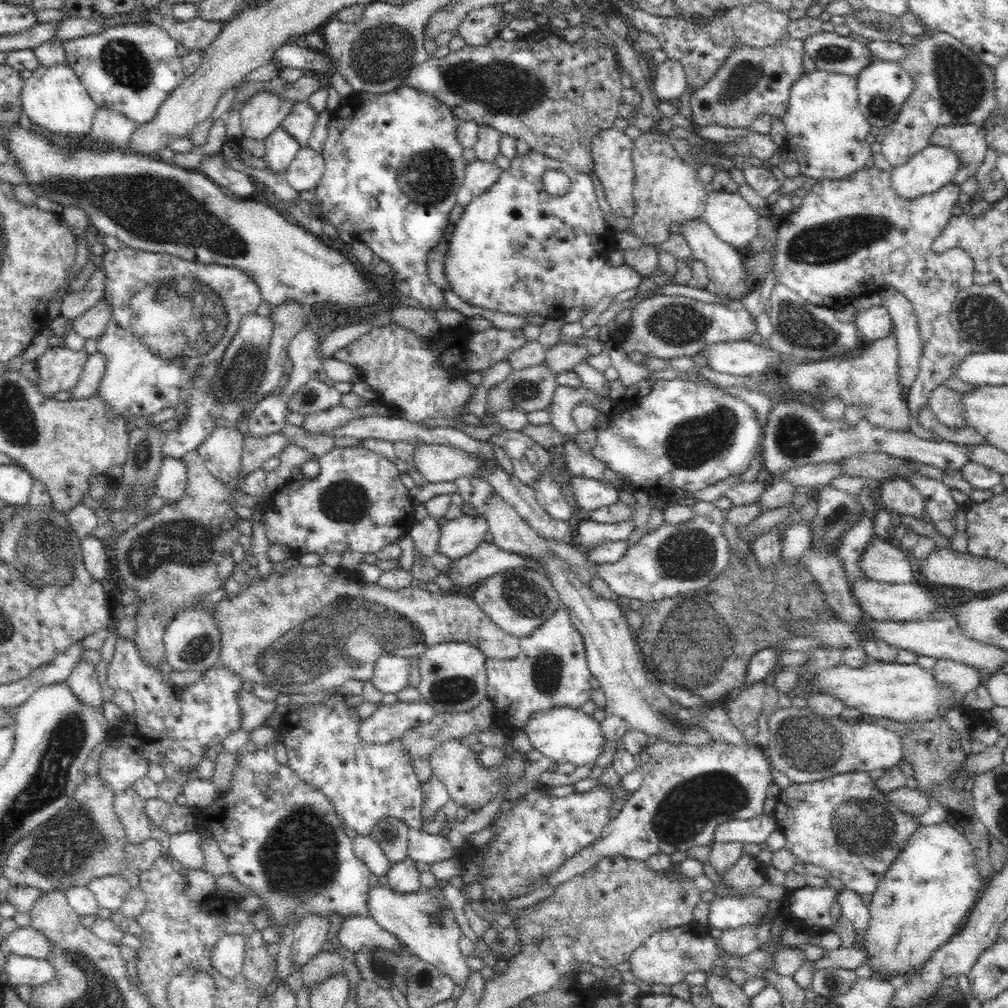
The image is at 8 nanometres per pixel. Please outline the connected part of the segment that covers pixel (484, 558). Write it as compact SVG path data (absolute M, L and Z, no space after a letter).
M482 541L470 554L451 562L452 572L449 577L454 582L453 587L474 590L490 574L498 574L506 568L514 569L522 566L547 575L540 563L499 549L492 542Z

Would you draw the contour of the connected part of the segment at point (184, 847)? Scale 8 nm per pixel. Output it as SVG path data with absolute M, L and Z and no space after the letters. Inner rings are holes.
M198 830L170 835L169 854L188 869L205 870L204 851Z

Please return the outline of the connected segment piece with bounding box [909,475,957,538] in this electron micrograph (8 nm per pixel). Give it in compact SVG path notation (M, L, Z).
M912 475L909 481L924 497L925 510L930 512L936 530L951 538L954 532L954 512L957 503L950 495L949 487L942 481L930 477Z

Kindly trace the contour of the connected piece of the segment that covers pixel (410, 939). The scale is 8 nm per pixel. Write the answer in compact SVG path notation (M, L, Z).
M370 883L366 894L366 905L369 916L386 932L393 934L407 946L418 959L433 964L438 970L451 976L455 986L464 986L471 970L458 947L463 934L443 890L444 887L438 885L422 887L414 892L398 892L390 885Z

